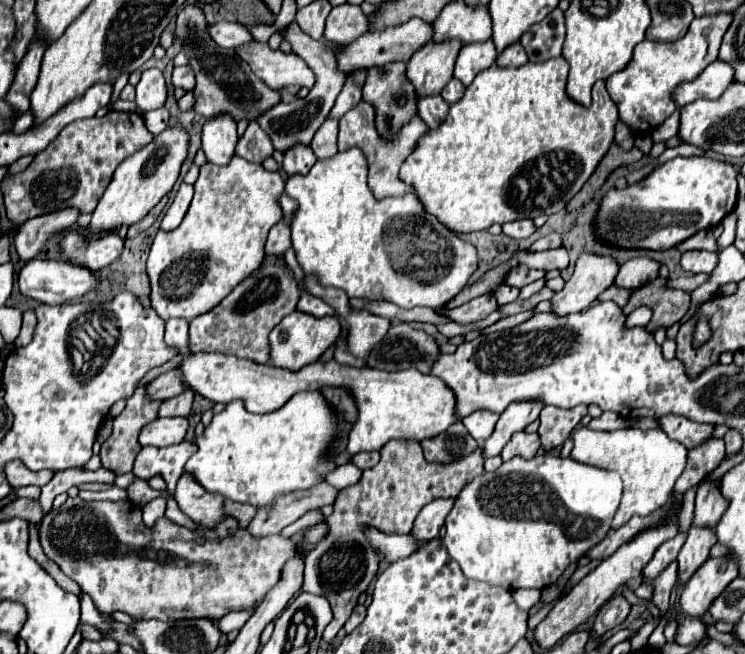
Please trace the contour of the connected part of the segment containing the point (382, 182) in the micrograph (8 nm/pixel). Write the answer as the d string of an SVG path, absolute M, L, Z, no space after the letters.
M360 102L356 108L348 110L340 122L340 132L338 132L338 150L346 150L346 148L360 148L362 154L368 160L368 168L370 168L370 190L376 198L386 198L386 196L404 196L406 192L412 192L412 186L402 182L398 172L404 164L404 160L408 158L410 152L414 152L420 136L424 136L428 132L428 126L416 116L414 120L410 120L410 124L406 124L402 128L402 132L398 134L398 140L386 144L374 128L374 108L366 102Z

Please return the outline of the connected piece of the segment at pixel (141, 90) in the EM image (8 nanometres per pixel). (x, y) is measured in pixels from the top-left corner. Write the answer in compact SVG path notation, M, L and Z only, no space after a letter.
M148 68L142 72L140 82L136 84L136 104L144 112L156 110L166 100L166 82L158 68Z

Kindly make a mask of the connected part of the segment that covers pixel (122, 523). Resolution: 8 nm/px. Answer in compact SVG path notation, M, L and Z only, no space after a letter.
M80 496L68 498L60 510L52 510L40 524L40 544L50 560L70 576L80 588L90 594L102 614L122 610L132 618L214 618L220 620L232 610L256 608L266 594L278 584L282 568L288 560L302 556L292 540L282 536L254 538L246 530L222 542L210 536L206 544L194 542L194 532L166 518L158 520L158 528L146 528L142 522L140 506L134 502L84 502Z

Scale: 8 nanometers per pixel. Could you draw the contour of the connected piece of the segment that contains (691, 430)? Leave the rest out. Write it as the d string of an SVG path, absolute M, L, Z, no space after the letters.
M666 416L666 420L660 420L660 426L666 428L672 440L678 440L686 448L696 448L714 438L714 424L694 424L694 420L686 420L684 416Z

